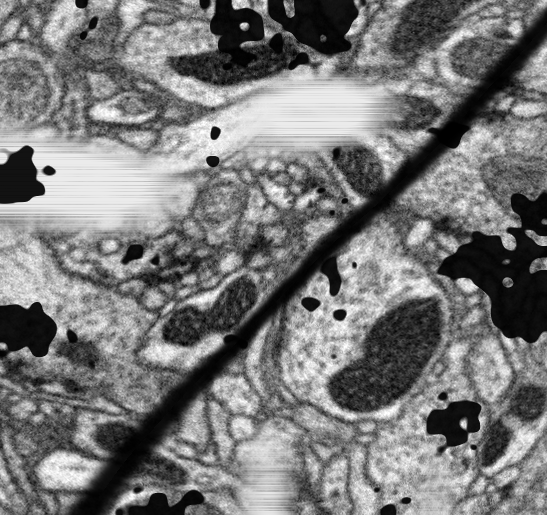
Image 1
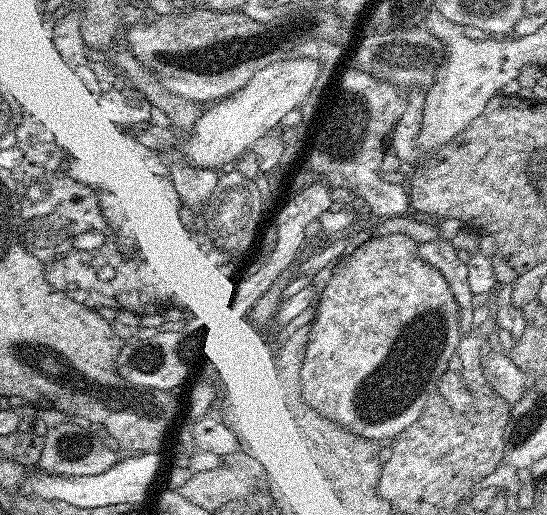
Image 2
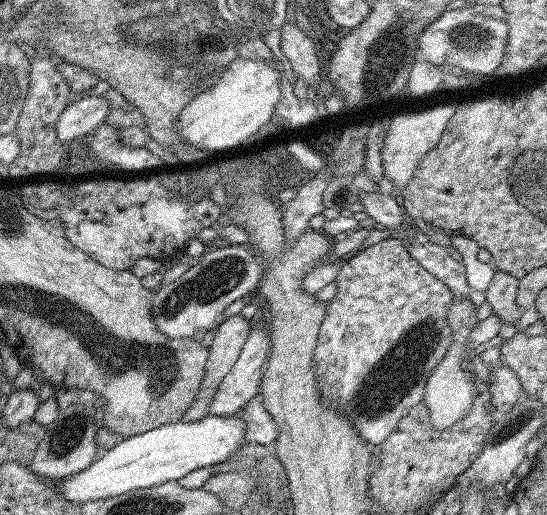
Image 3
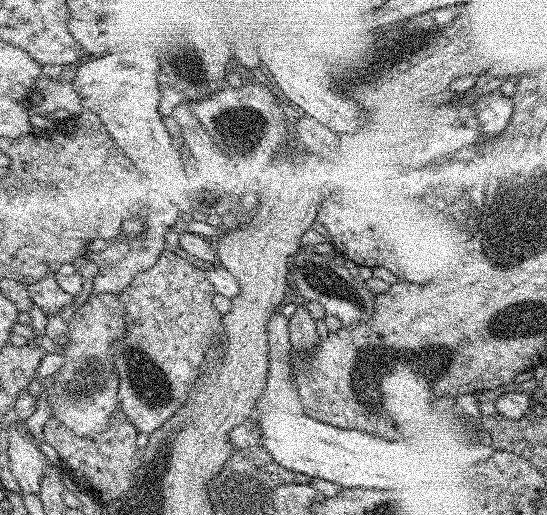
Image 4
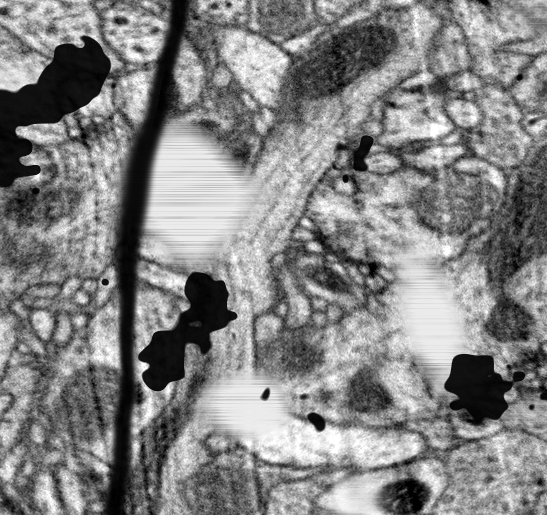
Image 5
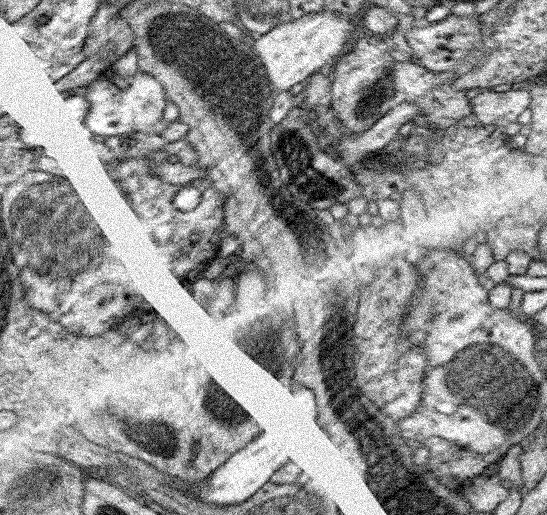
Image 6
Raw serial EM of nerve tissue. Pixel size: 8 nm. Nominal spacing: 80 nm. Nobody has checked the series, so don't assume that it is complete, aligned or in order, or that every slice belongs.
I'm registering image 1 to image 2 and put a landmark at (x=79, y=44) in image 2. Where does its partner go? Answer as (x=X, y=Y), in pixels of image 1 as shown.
(x=70, y=49)

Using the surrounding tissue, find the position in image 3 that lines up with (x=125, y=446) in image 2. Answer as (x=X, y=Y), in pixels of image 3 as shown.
(x=123, y=424)

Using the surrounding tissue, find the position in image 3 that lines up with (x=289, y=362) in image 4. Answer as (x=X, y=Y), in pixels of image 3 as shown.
(x=242, y=361)

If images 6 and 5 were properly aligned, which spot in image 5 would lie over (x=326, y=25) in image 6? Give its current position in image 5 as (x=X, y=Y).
(x=219, y=28)

